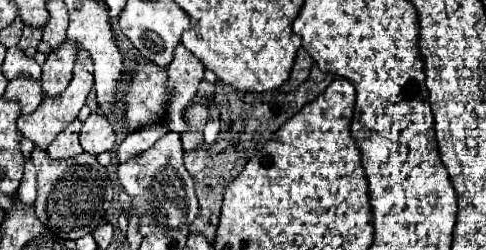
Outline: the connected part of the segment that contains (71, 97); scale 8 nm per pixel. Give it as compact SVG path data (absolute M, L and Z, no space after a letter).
M81 48L81 50L79 50L77 64L75 64L73 80L69 82L69 86L65 88L65 92L63 92L61 96L45 98L33 114L19 116L19 120L17 120L17 128L21 130L21 134L23 134L25 138L33 140L39 148L43 148L43 150L45 150L45 148L51 144L51 140L53 140L53 138L55 138L55 136L57 136L57 134L59 134L67 124L71 124L71 122L77 118L77 114L79 114L81 106L85 104L87 94L91 92L91 88L93 88L93 62L89 60L89 54Z

